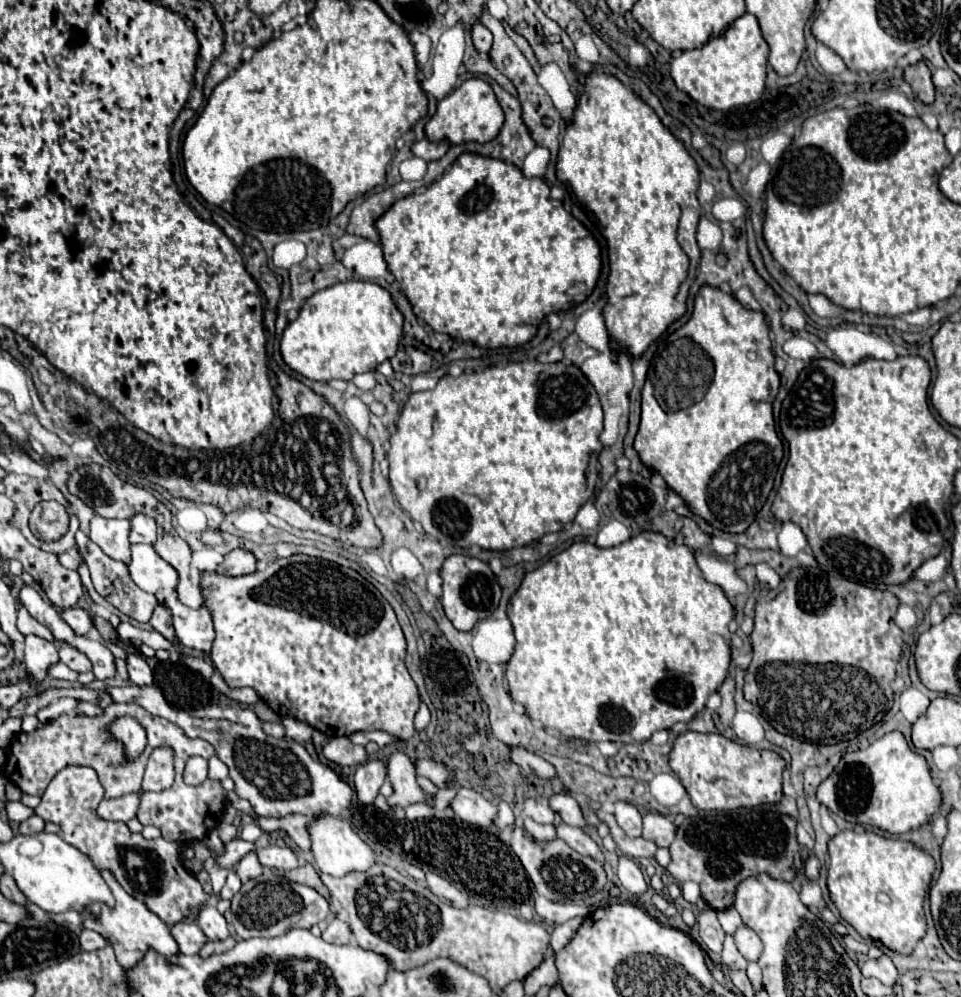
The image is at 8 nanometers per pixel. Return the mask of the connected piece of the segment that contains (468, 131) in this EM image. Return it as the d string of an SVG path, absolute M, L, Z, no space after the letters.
M469 78L437 104L437 112L427 122L425 134L431 142L439 140L449 140L451 144L463 144L469 140L489 142L497 136L501 124L503 124L503 110L495 98L493 88L481 78Z

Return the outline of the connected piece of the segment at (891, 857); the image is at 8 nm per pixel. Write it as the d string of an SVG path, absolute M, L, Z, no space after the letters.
M843 830L829 840L827 888L841 918L847 924L851 924L863 938L873 938L899 954L911 954L915 944L925 936L927 924L923 914L923 900L929 888L933 870L935 870L935 862L931 854L923 848L917 848L913 842L885 838L869 830L865 832Z

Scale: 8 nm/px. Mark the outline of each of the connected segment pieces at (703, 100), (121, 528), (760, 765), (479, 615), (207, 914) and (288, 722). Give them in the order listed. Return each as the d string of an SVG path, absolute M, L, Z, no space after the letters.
M743 14L723 36L711 38L703 48L677 52L671 60L671 76L677 88L687 92L695 102L727 110L761 98L767 78L767 56L769 46L761 36L757 18L753 14Z
M95 516L91 520L89 538L113 560L129 564L129 520L107 520Z
M685 732L675 738L669 766L683 782L691 802L699 810L739 810L761 804L777 804L783 798L785 760L771 750L755 750L721 734Z
M449 556L441 568L441 578L443 578L443 594L441 594L441 604L445 610L445 616L451 620L451 624L457 630L471 630L477 620L489 618L493 610L497 610L499 600L501 600L501 586L497 582L497 576L491 572L489 564L481 562L479 558L471 556Z
M207 904L199 916L197 916L197 924L199 928L207 934L209 940L225 940L229 936L229 924L223 918L223 914L217 912L217 908L213 904Z
M281 718L281 724L285 726L285 732L287 732L287 738L291 738L291 740L295 740L295 742L309 742L311 740L311 732L313 732L313 728L309 726L309 724L305 724L305 722L299 722L299 720L295 720L295 718Z

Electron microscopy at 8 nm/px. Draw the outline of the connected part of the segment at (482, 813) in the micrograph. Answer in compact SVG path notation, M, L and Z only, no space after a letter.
M457 788L457 794L449 806L463 822L481 828L487 828L489 820L497 816L497 806L471 788Z

